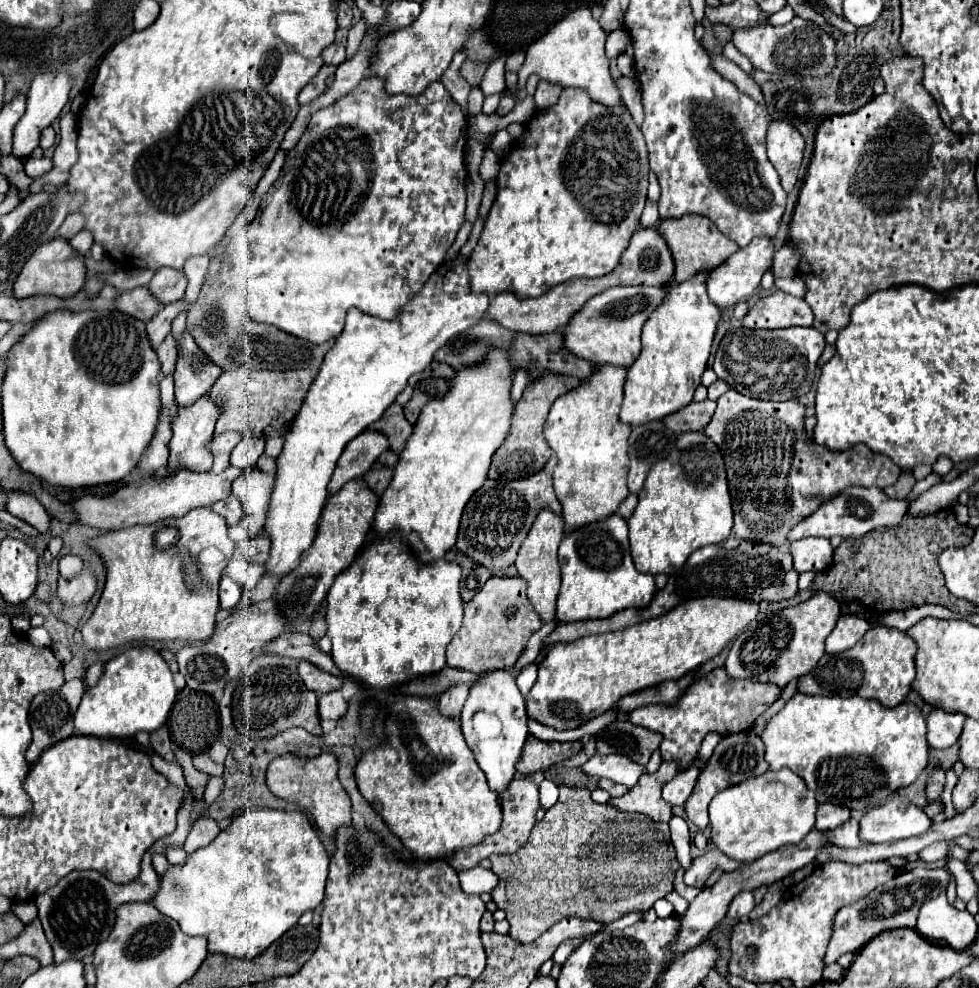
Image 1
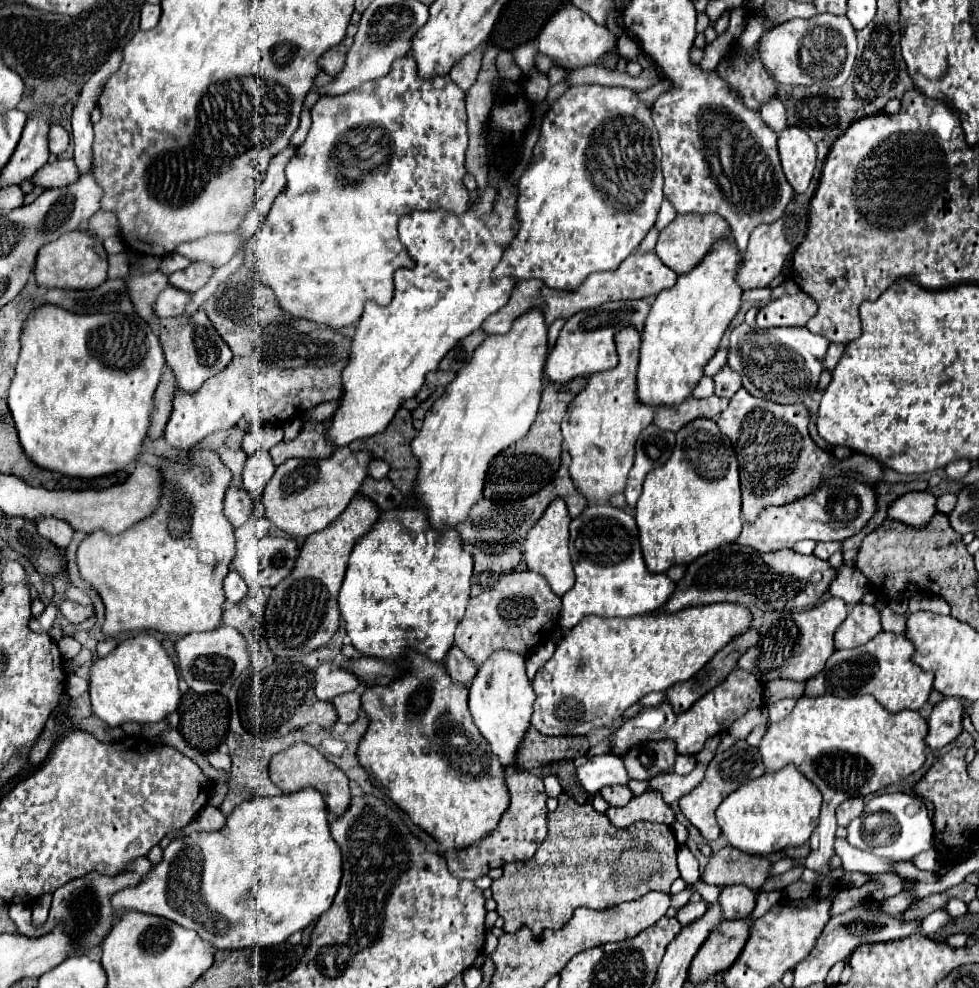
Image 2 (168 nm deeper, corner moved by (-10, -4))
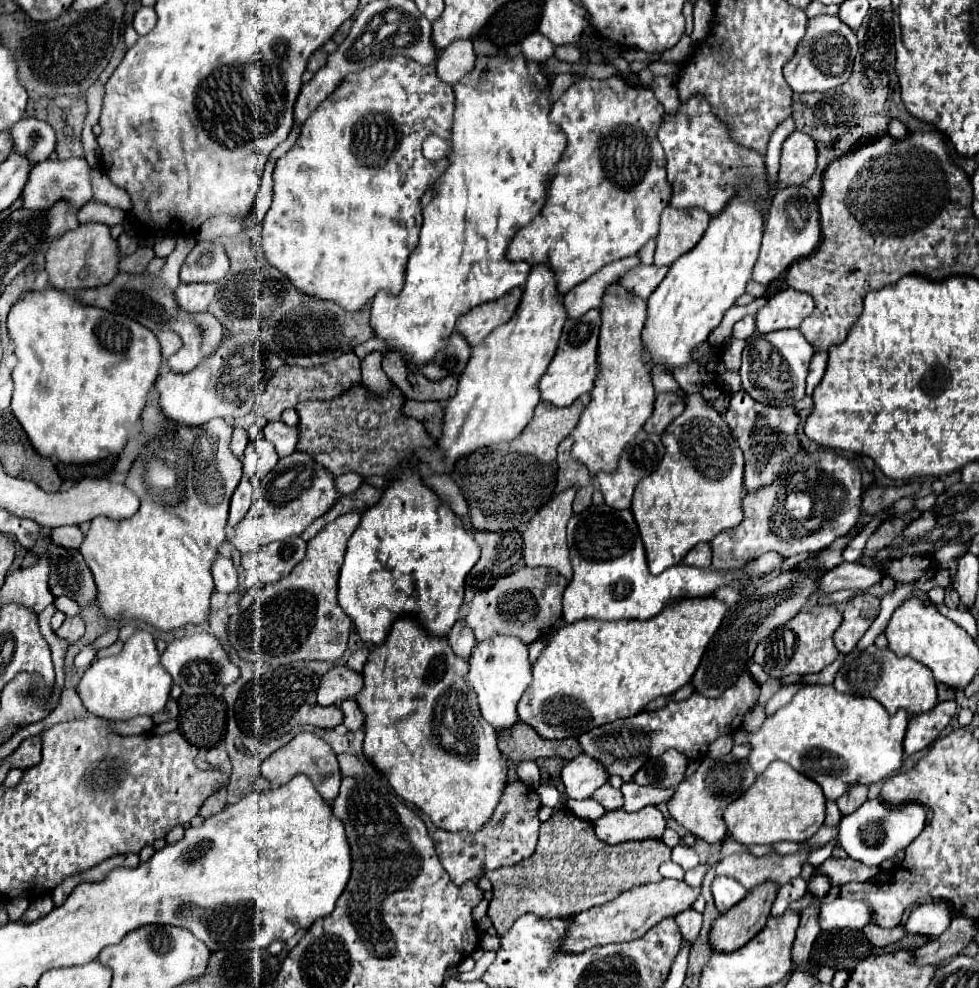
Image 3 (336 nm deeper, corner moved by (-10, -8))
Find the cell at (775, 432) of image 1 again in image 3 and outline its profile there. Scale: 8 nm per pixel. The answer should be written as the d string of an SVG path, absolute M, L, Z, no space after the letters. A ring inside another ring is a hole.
M740 391L732 395L724 419L734 431L734 439L738 441L746 459L746 471L744 471L746 491L776 481L782 475L784 463L792 459L800 449L800 439L796 437L796 425L800 419L792 407L762 405L754 401L750 395L746 395L744 391Z

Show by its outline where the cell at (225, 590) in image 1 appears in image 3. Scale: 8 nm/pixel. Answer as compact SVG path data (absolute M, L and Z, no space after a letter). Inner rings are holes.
M216 555L214 565L212 565L212 579L214 579L214 585L218 591L222 591L222 593L236 591L236 587L238 587L236 569L234 569L230 557Z

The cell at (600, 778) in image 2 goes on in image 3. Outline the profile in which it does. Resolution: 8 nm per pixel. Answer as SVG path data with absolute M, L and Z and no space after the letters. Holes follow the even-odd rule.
M582 753L572 761L566 761L560 771L560 779L564 783L568 799L592 797L592 793L606 783L606 777L608 777L606 769L598 761Z

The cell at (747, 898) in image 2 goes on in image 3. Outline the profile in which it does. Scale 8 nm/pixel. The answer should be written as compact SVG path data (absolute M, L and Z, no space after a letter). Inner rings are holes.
M716 877L712 883L714 901L720 913L726 913L732 905L736 905L742 897L746 897L746 889L732 877Z

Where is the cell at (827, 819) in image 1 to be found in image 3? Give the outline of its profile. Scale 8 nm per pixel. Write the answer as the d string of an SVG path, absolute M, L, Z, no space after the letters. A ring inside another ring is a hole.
M854 783L854 787L846 789L846 793L836 801L840 813L850 815L852 811L856 811L866 801L866 795L868 795L868 787L862 783Z

